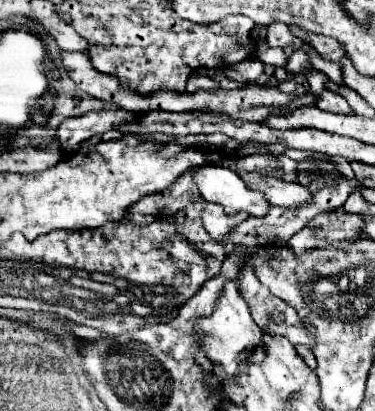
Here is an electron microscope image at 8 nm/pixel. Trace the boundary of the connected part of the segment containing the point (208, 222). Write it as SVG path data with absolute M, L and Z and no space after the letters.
M204 203L204 209L202 209L202 223L204 223L204 229L222 245L222 239L226 239L226 235L230 233L230 228L243 222L239 215L229 217L222 211L222 207L214 205L214 203Z

